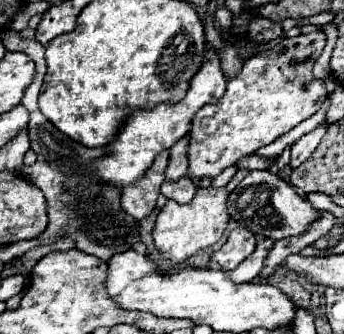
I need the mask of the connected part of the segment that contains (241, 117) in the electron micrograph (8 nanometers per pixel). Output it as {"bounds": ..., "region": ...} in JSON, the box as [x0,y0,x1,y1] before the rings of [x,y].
{"bounds":[188,29,328,179],"region":[[[316,29],[308,35],[284,39],[272,49],[246,59],[240,73],[228,79],[226,93],[218,103],[202,107],[192,121],[188,149],[188,177],[214,179],[238,159],[252,155],[256,149],[272,143],[280,135],[294,129],[300,121],[312,117],[322,99],[328,97],[324,81],[316,79],[312,67],[326,45],[326,35]]]}

